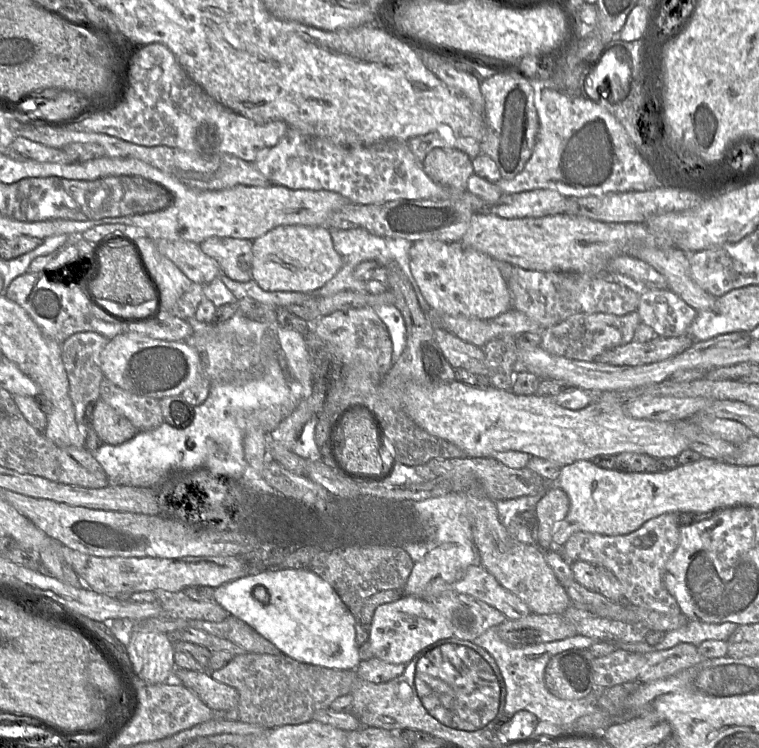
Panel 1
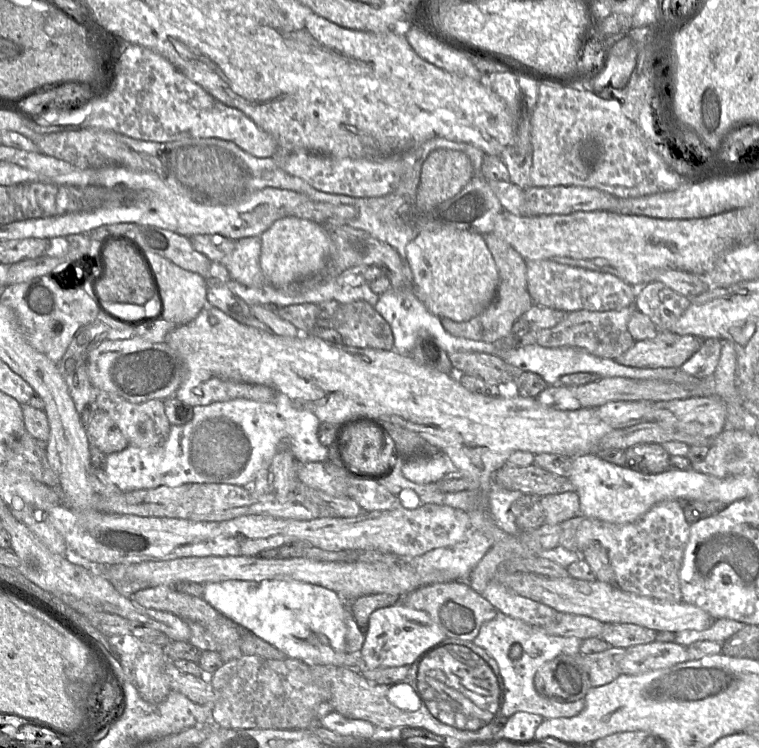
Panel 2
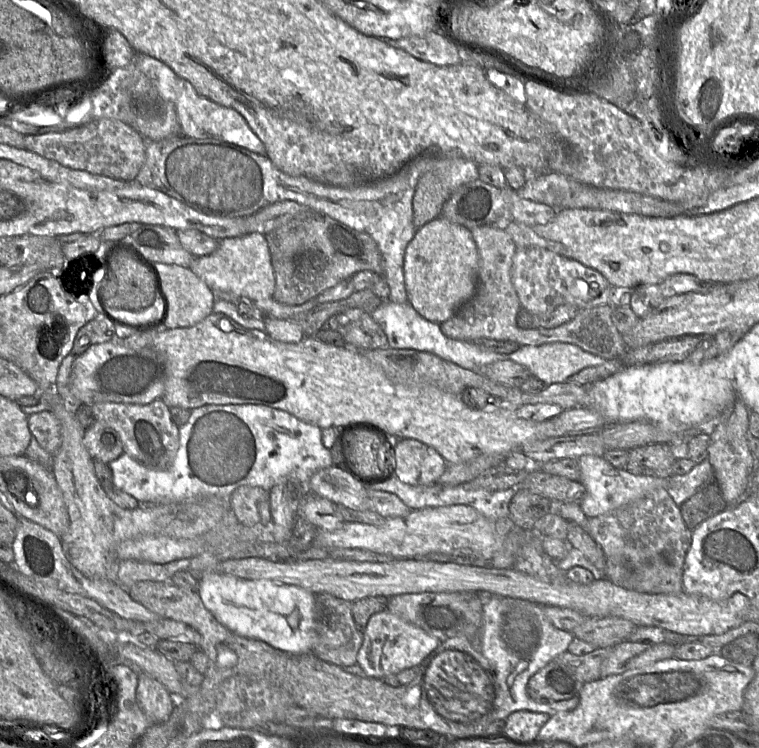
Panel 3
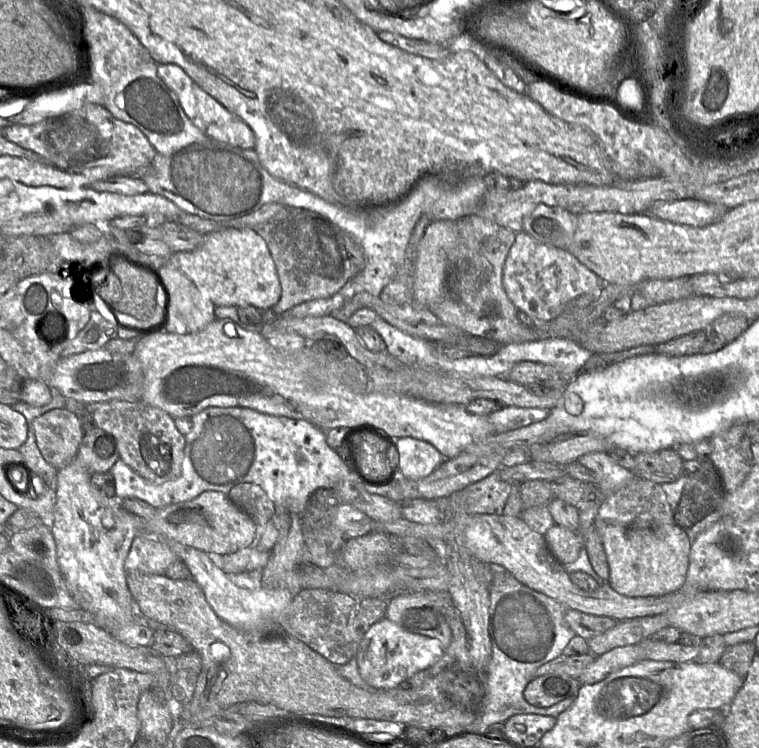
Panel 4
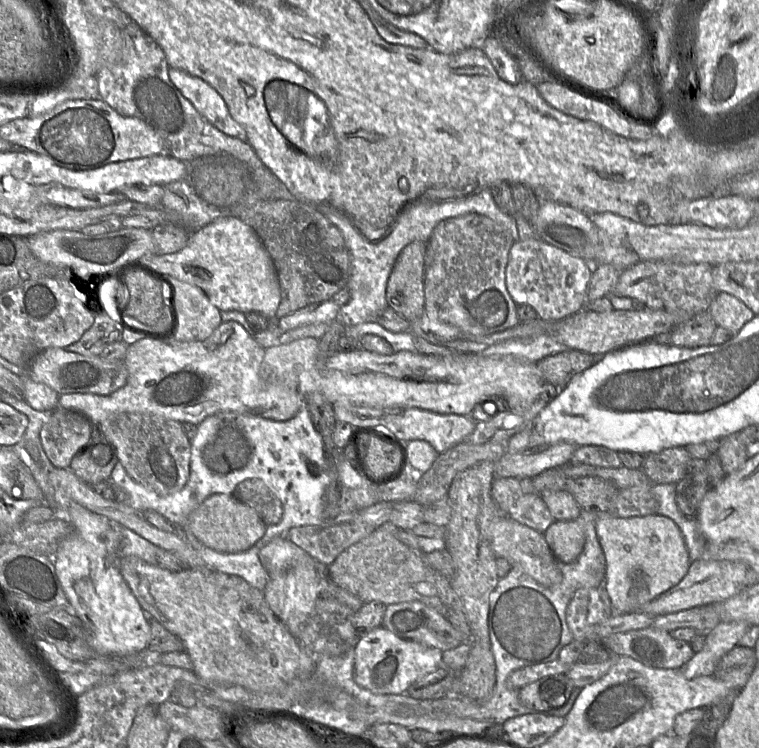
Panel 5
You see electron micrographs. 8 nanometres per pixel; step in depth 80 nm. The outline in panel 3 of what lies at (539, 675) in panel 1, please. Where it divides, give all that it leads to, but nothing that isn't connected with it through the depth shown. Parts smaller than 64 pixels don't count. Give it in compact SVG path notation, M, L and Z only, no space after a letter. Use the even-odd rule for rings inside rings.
M496 595L484 596L480 652L495 671L498 683L498 706L495 710L495 720L506 720L515 711L530 711L553 716L559 712L574 710L579 705L578 696L557 702L539 703L531 699L527 694L529 679L548 663L555 660L560 654L567 652L573 638L574 636L571 632L556 628L545 617L542 605L522 599L512 599Z

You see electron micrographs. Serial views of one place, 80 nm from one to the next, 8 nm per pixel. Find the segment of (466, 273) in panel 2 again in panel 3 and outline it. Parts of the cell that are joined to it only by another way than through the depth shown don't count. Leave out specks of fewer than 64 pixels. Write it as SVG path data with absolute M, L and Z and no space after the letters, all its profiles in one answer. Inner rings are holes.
M438 216L417 230L404 256L407 301L424 319L441 324L475 294L479 255L470 230Z

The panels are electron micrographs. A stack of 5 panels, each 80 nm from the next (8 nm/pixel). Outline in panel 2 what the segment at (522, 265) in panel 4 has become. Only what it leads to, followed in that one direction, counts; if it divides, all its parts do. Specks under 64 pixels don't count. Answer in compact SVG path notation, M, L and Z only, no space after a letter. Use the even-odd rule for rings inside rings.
M551 260L526 262L527 290L533 305L561 310L565 313L578 310L609 311L633 305L636 290L617 277L598 271L586 270Z

